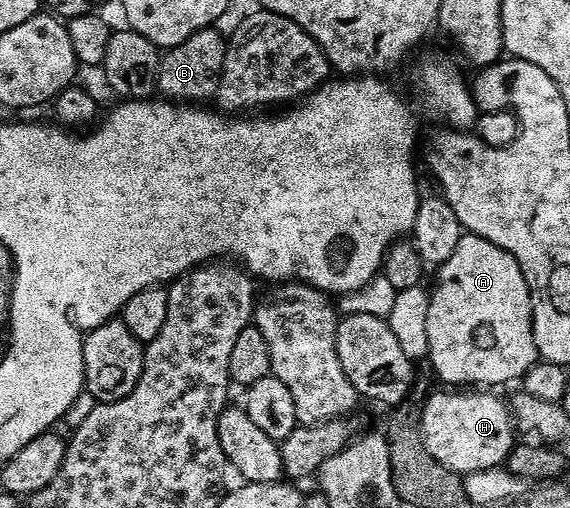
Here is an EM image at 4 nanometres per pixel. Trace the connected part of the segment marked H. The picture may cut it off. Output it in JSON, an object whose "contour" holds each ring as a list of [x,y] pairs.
{"contour":[[[490,391],[446,392],[450,393],[434,393],[420,405],[422,438],[428,455],[459,475],[499,468],[516,438],[516,426],[509,404],[493,397]]]}

